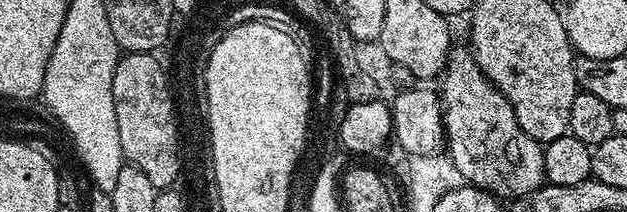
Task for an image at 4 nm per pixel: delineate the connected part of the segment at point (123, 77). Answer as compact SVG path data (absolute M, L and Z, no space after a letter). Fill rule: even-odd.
M128 52L120 55L117 70L113 70L113 106L117 110L117 134L121 134L124 161L141 170L156 189L164 190L179 180L178 170L181 166L175 157L175 133L171 123L170 100L167 99L166 84L159 66L160 64L155 64L155 61L148 59L143 53Z

